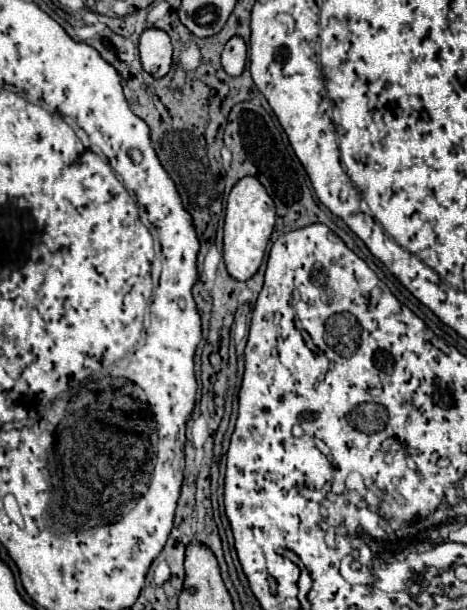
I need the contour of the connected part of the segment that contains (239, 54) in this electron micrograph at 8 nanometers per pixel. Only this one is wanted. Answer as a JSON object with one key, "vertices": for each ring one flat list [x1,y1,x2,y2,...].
{"vertices":[[231,37,223,49,223,55,221,55,221,63,223,63,223,69,227,75,231,77,237,77,243,73,243,67,245,67,245,61,247,61,247,45,241,37]]}

